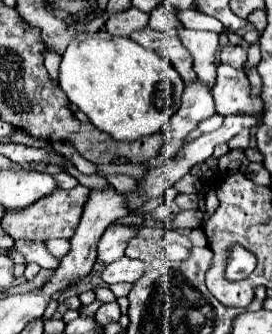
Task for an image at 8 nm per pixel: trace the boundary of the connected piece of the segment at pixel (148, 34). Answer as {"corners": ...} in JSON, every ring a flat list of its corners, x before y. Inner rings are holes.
{"corners":[[149,27,141,29,141,31,135,31,131,35,133,41,137,41,141,47,145,49,151,49,155,51,157,55,161,55,163,59,167,59,175,69,177,73,183,77,183,81,191,81,195,79,195,71,193,71,193,63,191,63,191,55,189,51,179,43,179,37,177,35,165,35,165,33,157,33,157,31,151,31]]}

